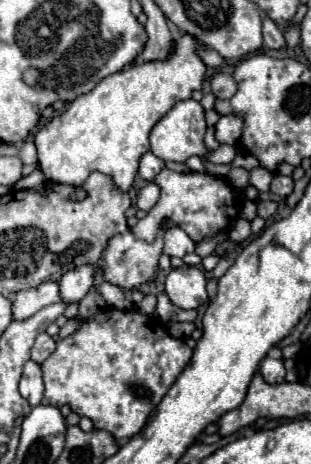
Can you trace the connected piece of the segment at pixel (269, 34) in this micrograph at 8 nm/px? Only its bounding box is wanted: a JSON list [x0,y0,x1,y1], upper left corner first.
[264,16,288,50]

